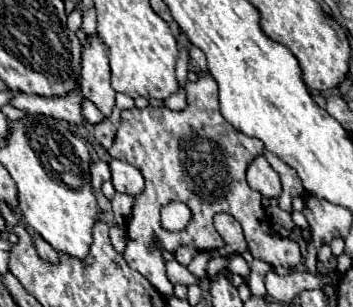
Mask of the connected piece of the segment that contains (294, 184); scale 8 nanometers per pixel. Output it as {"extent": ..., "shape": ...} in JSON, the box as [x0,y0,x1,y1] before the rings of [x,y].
{"extent":[263,150,303,212],"shape":[[[265,150],[263,154],[265,154],[265,158],[269,160],[269,164],[271,164],[271,166],[279,172],[279,176],[281,176],[282,194],[279,196],[279,208],[285,210],[285,212],[291,212],[291,198],[303,192],[301,180],[299,180],[299,176],[297,176],[285,162],[281,162],[277,156],[273,156],[273,154],[267,152],[267,150]]]}

